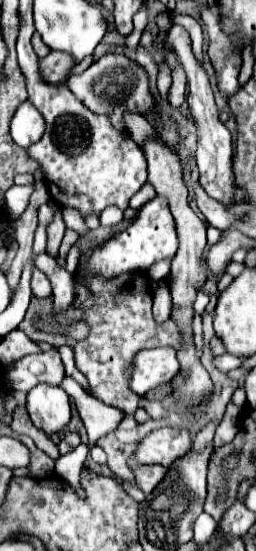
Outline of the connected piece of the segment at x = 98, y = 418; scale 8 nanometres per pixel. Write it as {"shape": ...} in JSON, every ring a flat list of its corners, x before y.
{"shape":[[64,376,60,386,75,401,77,411,89,436,87,444,95,444,101,436,113,432,124,418,119,408,106,405,85,390,71,377]]}

